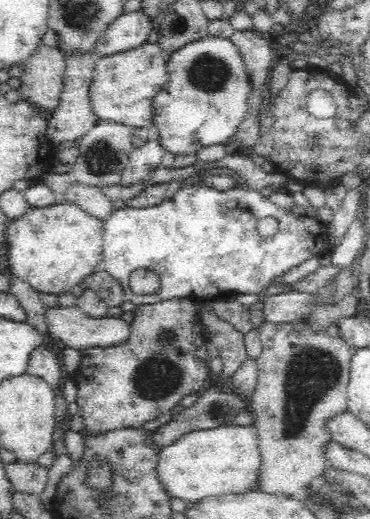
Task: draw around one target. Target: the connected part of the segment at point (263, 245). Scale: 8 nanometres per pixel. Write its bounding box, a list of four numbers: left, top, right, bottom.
[100,183,329,307]

